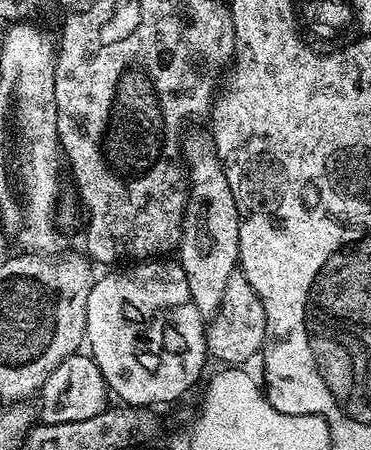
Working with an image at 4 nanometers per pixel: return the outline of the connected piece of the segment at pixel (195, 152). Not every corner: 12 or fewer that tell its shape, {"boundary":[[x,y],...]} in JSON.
{"boundary":[[212,137],[181,141],[179,263],[202,320],[239,268],[239,210]]}

